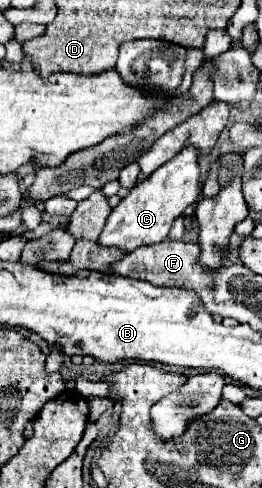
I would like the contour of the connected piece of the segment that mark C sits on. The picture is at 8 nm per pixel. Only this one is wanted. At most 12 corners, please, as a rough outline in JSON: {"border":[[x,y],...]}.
{"border":[[193,147],[119,201],[97,243],[125,253],[161,243],[195,203]]}

